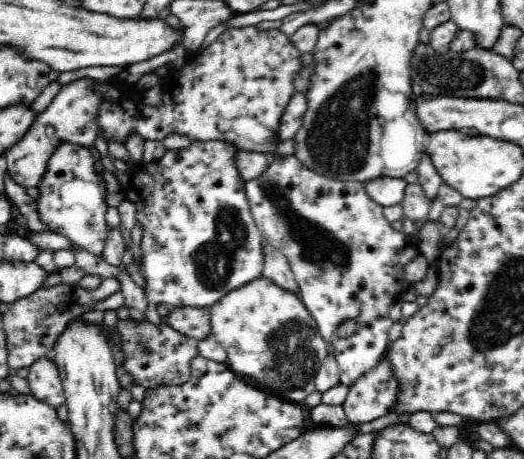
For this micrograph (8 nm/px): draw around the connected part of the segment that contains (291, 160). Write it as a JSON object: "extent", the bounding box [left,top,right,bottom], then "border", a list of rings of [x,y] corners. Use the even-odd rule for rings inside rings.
{"extent":[243,155,419,388],"border":[[[270,155],[269,166],[256,178],[253,178],[253,180],[245,181],[243,186],[245,187],[247,199],[249,199],[249,207],[251,207],[251,215],[253,215],[253,219],[255,219],[257,223],[257,228],[260,229],[265,242],[271,243],[273,247],[277,248],[277,250],[281,251],[288,258],[295,280],[298,282],[298,291],[301,301],[303,301],[303,304],[309,309],[311,316],[315,319],[319,334],[323,337],[323,340],[327,344],[333,346],[332,356],[337,360],[341,384],[345,384],[348,388],[353,386],[355,382],[359,380],[359,376],[363,376],[366,372],[369,372],[369,370],[373,370],[390,349],[391,342],[388,337],[388,332],[394,321],[389,317],[389,306],[393,304],[393,301],[395,301],[399,295],[410,287],[411,283],[405,278],[404,268],[411,260],[415,259],[415,256],[419,253],[418,236],[404,233],[402,230],[397,231],[393,229],[393,226],[391,226],[390,222],[387,221],[383,215],[383,207],[373,202],[373,199],[367,195],[364,183],[333,180],[332,177],[321,176],[321,173],[315,172],[310,167],[306,167],[300,160],[297,160],[297,157],[294,155]],[[347,319],[357,321],[357,332],[351,334],[349,338],[339,338],[336,335],[336,328]]]}

